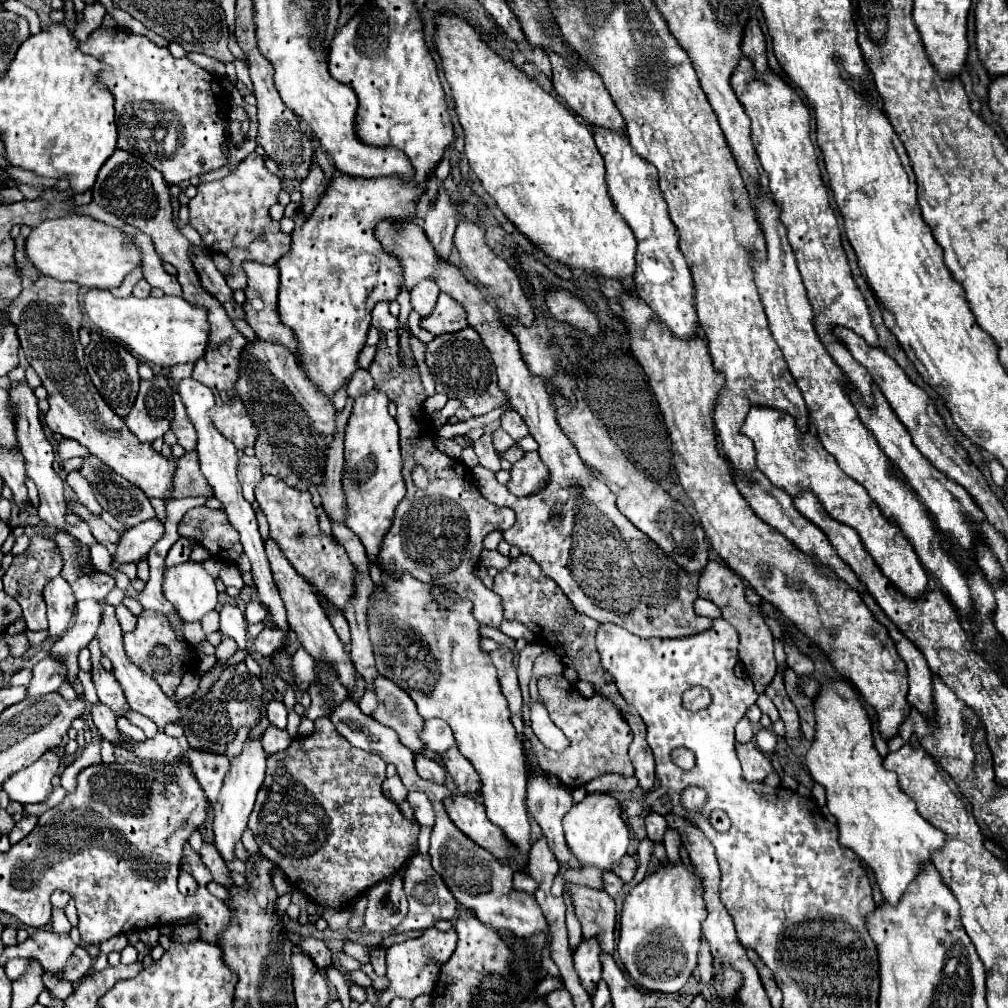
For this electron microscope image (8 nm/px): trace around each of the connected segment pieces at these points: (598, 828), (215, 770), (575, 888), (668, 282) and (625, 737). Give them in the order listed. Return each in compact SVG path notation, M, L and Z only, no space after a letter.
M592 793L592 795L586 795L586 799L582 803L576 803L568 811L568 815L564 817L564 835L566 835L566 843L568 843L568 849L572 851L572 855L584 867L598 867L602 873L612 871L612 865L618 863L626 855L628 843L630 843L628 827L626 827L626 823L620 817L620 803L608 793Z
M188 749L188 761L192 763L192 771L200 781L210 805L216 805L220 787L224 785L224 775L228 773L230 761L224 755L208 755L204 751Z
M566 883L564 891L570 895L576 917L582 925L584 939L598 937L600 947L606 953L614 953L614 899L606 891L598 891L586 885Z
M594 127L594 139L606 163L606 185L610 199L638 241L634 273L636 293L668 325L676 339L694 339L700 331L694 303L694 281L688 263L678 249L678 231L670 221L668 207L660 195L658 171L632 149L626 133Z
M528 643L524 647L524 651L520 651L520 659L518 659L518 679L520 679L520 689L522 689L522 697L524 697L524 735L532 741L540 767L546 773L552 773L560 779L562 785L576 789L586 785L588 781L606 775L606 773L614 773L620 777L632 777L634 775L634 767L630 763L628 757L628 747L632 743L632 731L628 727L628 723L624 721L622 713L602 695L594 695L590 699L584 699L576 685L572 685L570 681L564 679L564 675L550 675L550 677L540 677L538 679L538 689L540 689L540 697L546 703L546 709L550 713L552 723L566 735L566 739L570 741L570 745L558 753L558 751L550 751L546 749L538 737L534 735L534 731L530 729L530 719L528 719L528 683L532 677L532 665L534 659L542 653L542 645L538 643Z

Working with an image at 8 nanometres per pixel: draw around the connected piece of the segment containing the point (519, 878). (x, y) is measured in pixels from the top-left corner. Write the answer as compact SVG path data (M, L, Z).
M515 871L513 875L513 887L518 891L524 891L534 894L538 889L538 885L529 874Z

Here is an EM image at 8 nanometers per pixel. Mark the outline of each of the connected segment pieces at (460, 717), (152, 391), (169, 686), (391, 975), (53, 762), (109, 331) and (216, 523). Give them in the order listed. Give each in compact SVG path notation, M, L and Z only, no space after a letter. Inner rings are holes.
M382 573L382 579L386 581L386 587L380 587L388 593L386 599L372 601L368 609L368 627L370 627L370 639L374 645L376 655L376 669L380 675L388 677L396 685L400 685L416 703L418 713L424 719L444 719L456 737L456 745L460 753L474 765L474 769L480 775L482 781L482 799L488 813L488 819L498 825L506 839L518 849L524 859L528 859L530 853L530 815L526 809L526 781L528 781L528 767L526 767L526 755L522 749L522 741L518 739L514 725L510 723L510 711L508 703L500 691L496 667L490 663L490 657L486 651L480 649L480 633L478 623L472 615L472 603L468 599L452 599L444 589L436 589L428 583L420 583L418 579L412 579L412 575L400 575L400 577L388 577ZM436 603L440 611L426 611L426 605Z
M156 375L152 381L140 381L140 393L124 423L140 443L154 443L170 429L172 417L172 385L164 375Z
M142 611L142 615L138 617L138 625L132 633L124 635L124 649L126 655L132 663L136 663L142 671L146 671L148 675L152 675L158 685L162 687L164 695L174 697L176 687L180 685L182 675L190 669L190 665L196 665L196 655L192 649L188 649L186 643L176 639L176 633L172 631L168 619L164 615L160 615L158 611Z
M436 927L426 929L420 937L416 939L406 939L402 943L394 943L392 947L386 949L386 979L388 987L384 991L376 991L376 1003L380 1007L388 1007L388 1003L394 997L404 997L404 999L416 999L418 995L430 995L432 987L436 985L436 979L440 975L442 963L446 963L452 957L452 951L456 947L456 931L440 931ZM428 957L434 957L436 963L430 963Z
M46 751L30 767L18 771L4 783L4 791L12 801L22 805L42 803L52 793L52 777L58 773L60 757L54 751Z
M90 289L84 295L84 309L90 321L108 337L120 343L134 357L144 359L160 367L172 367L178 363L198 361L204 355L208 343L208 319L206 311L188 305L182 297L124 297L118 299L110 291Z
M194 507L180 521L178 533L182 537L196 539L210 555L224 559L224 563L236 563L242 555L240 535L228 525L226 515L208 507Z

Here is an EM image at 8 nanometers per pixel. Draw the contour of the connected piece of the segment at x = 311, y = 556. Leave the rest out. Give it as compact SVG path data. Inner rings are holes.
M264 475L256 485L256 501L264 511L270 523L270 537L280 545L286 559L292 567L312 585L324 599L328 599L338 609L344 609L346 603L356 593L356 567L348 559L344 547L334 543L330 537L322 535L318 529L318 509L310 501L308 491L298 491L288 487L282 479Z

